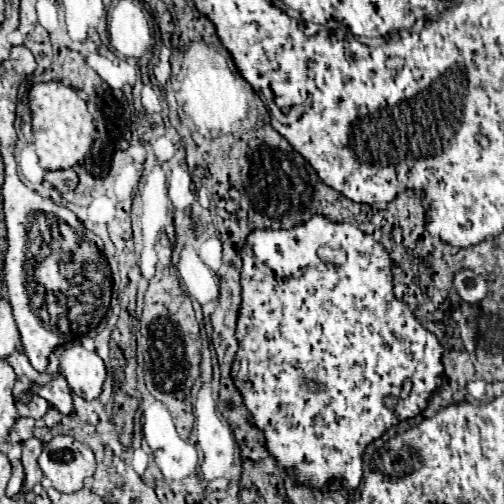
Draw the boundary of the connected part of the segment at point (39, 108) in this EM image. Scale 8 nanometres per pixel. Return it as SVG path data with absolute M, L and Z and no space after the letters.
M40 82L32 84L28 104L32 112L34 146L40 166L44 170L62 170L82 164L86 152L92 146L94 126L86 102L80 98L80 94L62 82Z

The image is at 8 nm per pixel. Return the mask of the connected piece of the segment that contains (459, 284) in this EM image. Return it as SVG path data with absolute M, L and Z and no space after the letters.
M472 270L456 272L454 286L456 286L460 298L468 304L478 304L486 296L486 280L482 280L482 276L478 276Z

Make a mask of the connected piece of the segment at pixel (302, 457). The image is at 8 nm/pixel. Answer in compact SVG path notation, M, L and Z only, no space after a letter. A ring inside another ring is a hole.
M316 214L316 216L312 216L312 220L306 220L304 224L298 224L296 228L290 228L290 230L254 230L248 238L246 238L246 242L244 242L244 248L242 248L242 252L240 252L240 256L242 256L242 272L240 272L240 284L242 284L242 304L240 304L240 310L238 310L238 320L236 320L236 340L238 340L238 352L236 352L236 356L234 356L234 362L232 362L232 380L234 380L234 386L238 388L238 392L242 394L242 398L244 398L244 406L246 406L246 410L248 410L248 414L250 414L250 424L252 426L256 426L256 428L260 428L260 432L262 432L262 436L264 436L264 448L268 450L268 454L270 456L274 456L276 458L276 464L280 464L280 468L284 468L292 478L294 478L294 482L296 484L304 484L304 486L310 486L310 488L316 488L316 490L320 490L322 494L326 494L328 492L328 484L330 482L334 482L334 480L338 480L346 490L356 490L358 488L358 484L360 484L360 480L362 480L362 456L364 456L364 450L366 450L366 446L372 442L372 440L378 440L386 430L390 430L392 426L396 426L398 422L404 422L404 420L410 420L410 418L414 418L414 416L418 416L418 414L422 414L424 410L426 410L426 406L428 406L428 402L430 402L430 398L434 396L434 392L438 392L438 388L440 388L440 384L442 384L442 374L444 374L444 366L442 366L442 356L444 356L444 346L440 344L440 340L430 332L430 330L426 330L422 324L420 324L420 320L416 318L416 314L412 312L412 308L406 304L406 302L402 302L402 300L398 300L396 296L394 296L394 284L392 284L392 268L396 266L396 260L386 252L386 248L380 244L380 242L376 242L376 240L372 240L372 236L368 236L368 234L364 234L362 230L358 230L356 226L352 226L352 224L348 224L348 222L332 222L332 220L328 220L326 216L320 216L320 214ZM308 370L314 370L316 372L316 380L318 382L322 382L322 388L320 388L320 392L308 392L306 390L306 386L304 384L300 384L300 376L304 374L304 372L308 372ZM416 370L418 370L418 374L420 374L420 370L422 370L422 374L426 374L426 372L430 372L430 374L440 374L440 378L430 378L430 380L426 380L426 376L424 376L424 382L420 382L418 378L416 378Z

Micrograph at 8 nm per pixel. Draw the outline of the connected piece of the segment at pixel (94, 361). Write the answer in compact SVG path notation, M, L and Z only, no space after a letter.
M76 342L64 344L60 354L60 372L74 394L84 400L94 400L100 396L106 368L96 352L90 352Z

